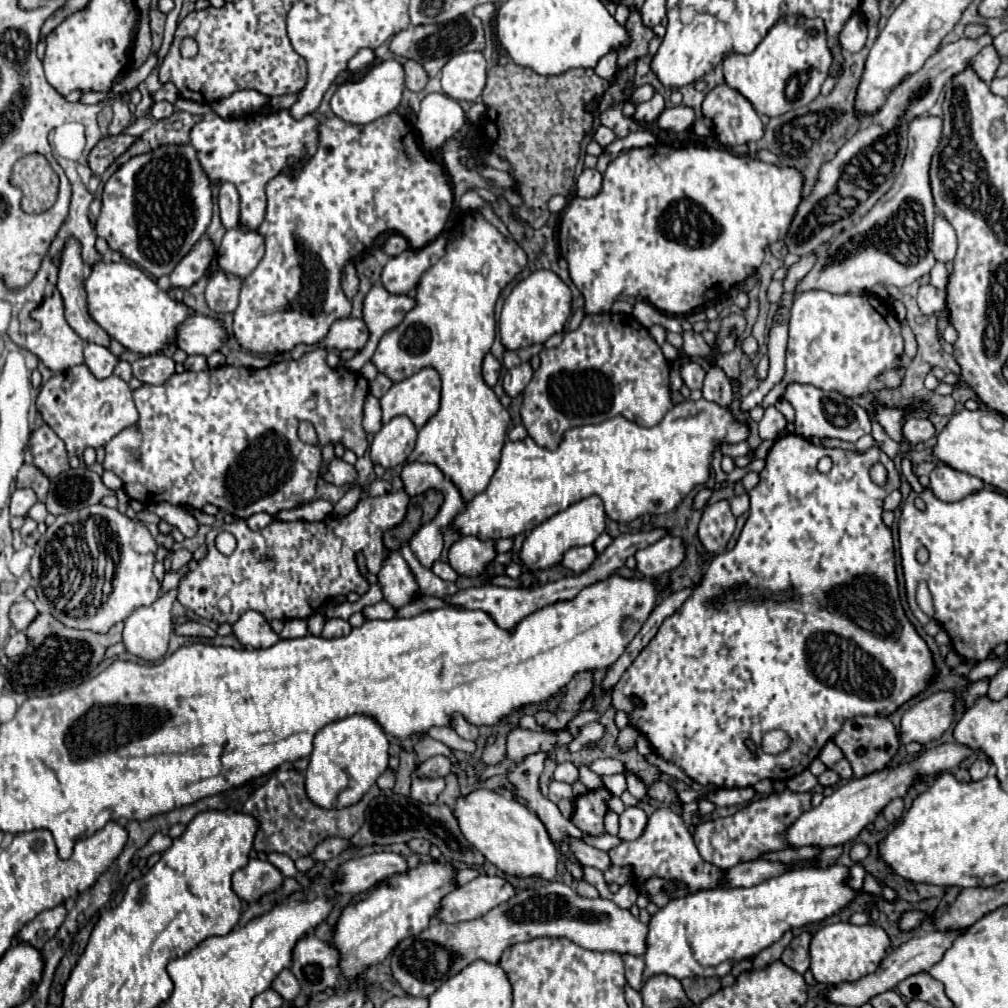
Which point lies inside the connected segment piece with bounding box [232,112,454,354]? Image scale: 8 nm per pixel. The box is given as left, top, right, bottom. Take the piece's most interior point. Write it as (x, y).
(363, 180)

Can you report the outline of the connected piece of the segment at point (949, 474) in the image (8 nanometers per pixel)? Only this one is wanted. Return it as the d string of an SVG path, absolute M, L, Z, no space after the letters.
M938 464L930 474L930 488L940 500L954 502L966 498L976 490L982 490L984 484L976 476L958 472L946 464Z

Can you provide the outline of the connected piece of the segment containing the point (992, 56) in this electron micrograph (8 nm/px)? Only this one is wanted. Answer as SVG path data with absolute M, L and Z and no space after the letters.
M988 44L986 48L982 48L982 52L978 52L978 56L974 56L972 68L978 72L978 76L982 80L992 82L1000 62L1002 62L1002 58L998 56L998 52L994 52L994 44Z

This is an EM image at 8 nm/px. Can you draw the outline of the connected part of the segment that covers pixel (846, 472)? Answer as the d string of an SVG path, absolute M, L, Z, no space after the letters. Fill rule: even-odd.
M786 434L774 442L766 456L766 466L760 472L760 484L748 492L750 496L750 516L742 528L742 534L736 542L736 546L716 558L712 558L700 586L694 590L694 594L682 604L676 614L664 620L658 634L652 638L652 642L638 654L638 658L630 664L630 668L622 674L620 682L614 686L612 692L612 706L616 710L624 710L630 718L630 722L652 742L656 754L664 758L666 762L672 762L676 766L682 766L684 772L702 786L716 786L716 788L746 788L754 786L762 778L770 780L788 780L800 772L804 772L810 762L820 754L822 746L840 730L842 722L854 716L872 716L872 714L892 714L898 706L908 702L912 696L920 694L934 674L930 650L926 642L916 634L914 626L906 618L900 600L898 600L898 580L896 580L896 560L894 560L894 546L892 546L892 532L882 522L882 502L884 498L900 488L900 474L894 468L892 458L888 458L878 446L868 448L866 452L860 450L842 450L842 448L824 448L812 444L808 438L802 438L798 434ZM830 456L832 458L832 470L828 474L820 474L816 464L820 458ZM882 462L888 470L888 482L886 486L876 486L870 480L870 466ZM632 700L642 700L640 704L634 704ZM780 728L786 730L792 738L792 746L780 754L770 756L760 750L762 736L772 730ZM750 738L758 750L756 754L750 752L744 744L744 740Z

